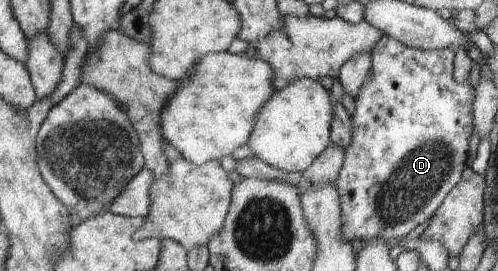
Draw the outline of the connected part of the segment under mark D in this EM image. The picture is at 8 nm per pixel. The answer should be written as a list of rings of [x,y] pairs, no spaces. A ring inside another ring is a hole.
[[[383,34],[382,38],[378,40],[376,46],[374,46],[371,53],[371,72],[372,74],[369,76],[369,79],[360,87],[360,90],[358,91],[358,94],[355,96],[355,107],[354,114],[351,116],[351,143],[344,148],[345,149],[345,157],[344,162],[342,163],[340,172],[337,174],[337,179],[335,182],[335,189],[338,191],[339,199],[341,202],[341,223],[343,224],[341,226],[341,231],[343,234],[343,237],[351,244],[353,240],[361,240],[364,244],[366,241],[371,241],[373,238],[376,237],[382,237],[385,241],[387,241],[389,238],[403,238],[405,236],[408,236],[416,226],[420,226],[423,222],[426,222],[428,218],[430,218],[440,207],[442,204],[442,201],[446,196],[448,196],[448,193],[451,192],[451,190],[460,182],[463,170],[466,166],[466,160],[468,156],[468,144],[470,144],[470,136],[472,136],[473,132],[473,100],[475,95],[475,88],[472,87],[470,84],[467,84],[467,82],[464,83],[458,83],[454,81],[454,78],[452,77],[452,71],[453,71],[453,62],[454,62],[454,54],[455,50],[448,47],[445,49],[440,50],[428,50],[428,49],[417,49],[412,47],[407,47],[406,45],[403,45],[402,43],[399,43],[395,38],[392,38],[390,35]]]

